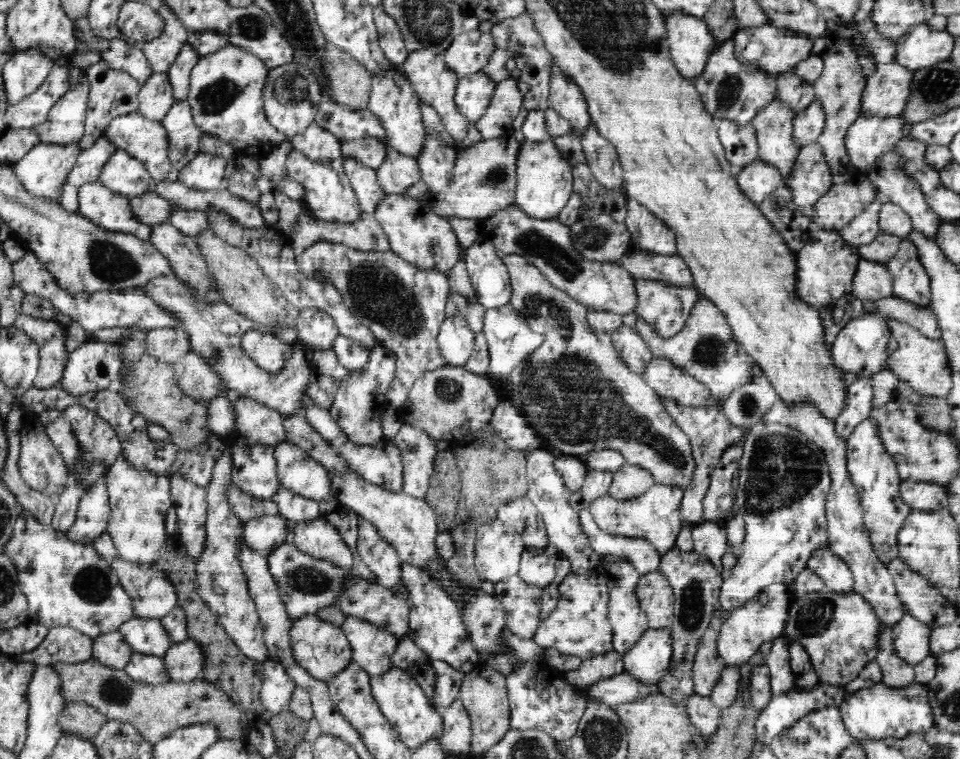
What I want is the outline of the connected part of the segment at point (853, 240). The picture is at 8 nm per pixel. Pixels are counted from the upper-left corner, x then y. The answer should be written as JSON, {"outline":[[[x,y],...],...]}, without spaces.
{"outline":[[[880,202],[869,206],[862,214],[855,216],[838,230],[838,234],[849,247],[870,244],[882,232],[878,224]]]}

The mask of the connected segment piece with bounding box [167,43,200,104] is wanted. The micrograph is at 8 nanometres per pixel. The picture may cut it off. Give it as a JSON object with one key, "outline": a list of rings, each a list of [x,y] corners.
{"outline":[[[186,43],[183,51],[178,55],[176,62],[167,72],[168,82],[172,87],[175,103],[187,102],[192,67],[198,62],[200,56],[196,55],[190,45]]]}

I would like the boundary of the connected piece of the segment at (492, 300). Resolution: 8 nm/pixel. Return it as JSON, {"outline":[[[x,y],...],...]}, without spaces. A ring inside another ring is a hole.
{"outline":[[[485,238],[477,239],[465,252],[466,268],[478,291],[484,309],[509,305],[511,284],[506,267],[496,259],[495,246]]]}

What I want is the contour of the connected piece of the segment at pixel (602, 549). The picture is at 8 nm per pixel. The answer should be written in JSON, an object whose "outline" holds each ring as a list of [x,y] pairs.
{"outline":[[[589,509],[576,511],[576,517],[580,531],[594,554],[628,561],[640,575],[659,570],[661,554],[656,552],[650,543],[642,539],[614,536],[602,530]]]}

